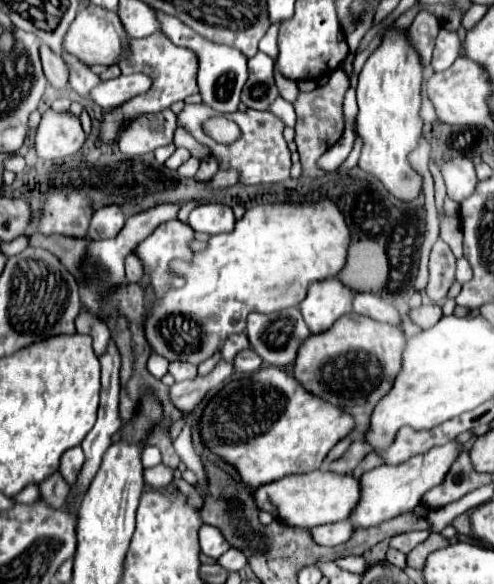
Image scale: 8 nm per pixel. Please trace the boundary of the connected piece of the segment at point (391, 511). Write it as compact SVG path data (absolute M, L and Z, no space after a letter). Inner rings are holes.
M452 439L450 443L444 443L442 447L432 447L430 451L426 451L422 455L414 455L412 459L408 459L402 465L396 465L396 467L382 465L376 473L378 483L382 487L372 487L372 471L366 471L360 477L362 497L360 497L358 507L354 509L354 515L350 515L350 523L354 527L372 527L386 519L392 519L406 511L412 511L422 501L422 495L426 491L430 491L432 487L438 487L442 483L442 479L446 479L450 467L454 465L454 461L458 459L458 455L462 451L464 451L462 443L458 443L458 439Z

